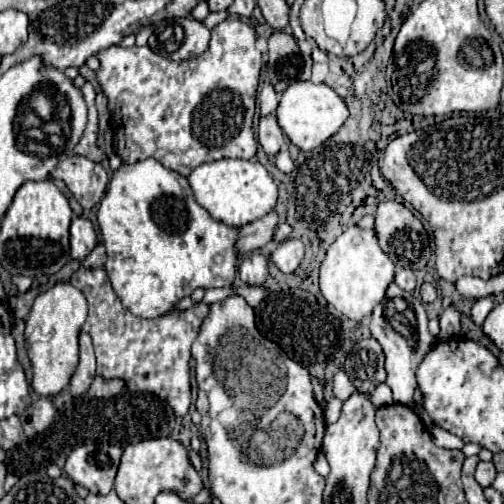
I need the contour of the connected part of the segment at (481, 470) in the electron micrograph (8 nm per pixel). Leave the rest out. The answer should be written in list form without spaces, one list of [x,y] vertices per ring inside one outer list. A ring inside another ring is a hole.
[[[480,461],[478,467],[476,467],[476,481],[482,485],[482,487],[488,487],[496,477],[496,469],[492,463],[484,463]]]

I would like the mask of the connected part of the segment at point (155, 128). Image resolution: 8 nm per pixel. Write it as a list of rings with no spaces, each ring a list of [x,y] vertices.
[[[228,17],[212,29],[212,39],[208,51],[198,57],[184,61],[172,61],[154,53],[148,45],[120,47],[112,45],[96,53],[100,59],[100,69],[96,77],[104,95],[108,97],[108,107],[112,113],[112,125],[116,133],[116,153],[124,163],[144,161],[154,157],[164,167],[188,177],[192,169],[202,163],[218,159],[252,159],[256,155],[258,143],[254,139],[254,111],[256,111],[256,89],[262,69],[262,53],[256,49],[256,31],[252,25],[240,21],[238,17]]]

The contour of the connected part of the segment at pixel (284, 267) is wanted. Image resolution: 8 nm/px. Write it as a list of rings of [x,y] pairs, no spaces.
[[[286,239],[276,247],[276,251],[270,255],[270,259],[276,263],[276,267],[282,273],[294,273],[304,259],[304,251],[306,251],[306,247],[302,241]]]

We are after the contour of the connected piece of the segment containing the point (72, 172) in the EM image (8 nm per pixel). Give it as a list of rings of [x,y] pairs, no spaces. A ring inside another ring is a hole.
[[[80,155],[60,161],[52,171],[52,177],[66,183],[68,191],[84,207],[84,211],[90,211],[104,197],[108,185],[108,173],[104,167]]]

